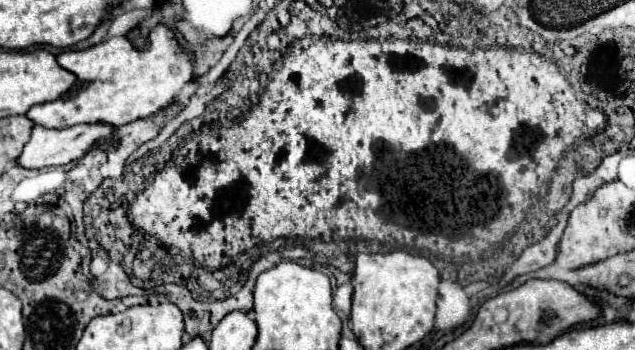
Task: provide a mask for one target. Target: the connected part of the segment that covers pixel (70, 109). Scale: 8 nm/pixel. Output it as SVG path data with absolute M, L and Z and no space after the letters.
M156 25L150 31L148 41L150 45L146 49L136 49L126 35L120 35L82 51L60 53L58 63L78 77L76 87L72 87L62 97L62 103L56 99L34 105L26 117L30 117L36 125L52 129L94 121L106 121L110 125L122 127L162 111L174 101L184 83L190 81L196 59L178 43L176 35L166 25Z

